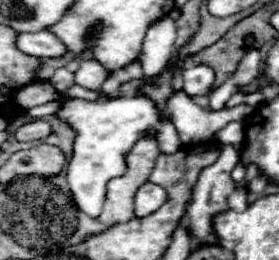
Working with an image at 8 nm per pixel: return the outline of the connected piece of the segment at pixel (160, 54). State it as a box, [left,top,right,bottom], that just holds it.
[136,16,176,80]

